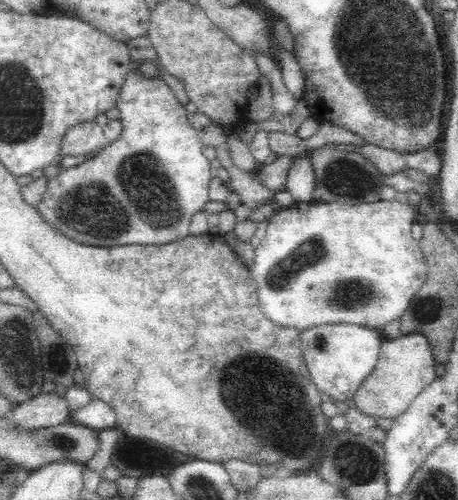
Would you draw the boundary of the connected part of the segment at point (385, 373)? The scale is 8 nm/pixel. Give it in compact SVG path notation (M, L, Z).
M410 332L396 339L384 339L381 349L377 365L358 385L358 390L351 399L360 414L375 419L394 418L404 413L410 401L436 377L432 349L421 333Z

